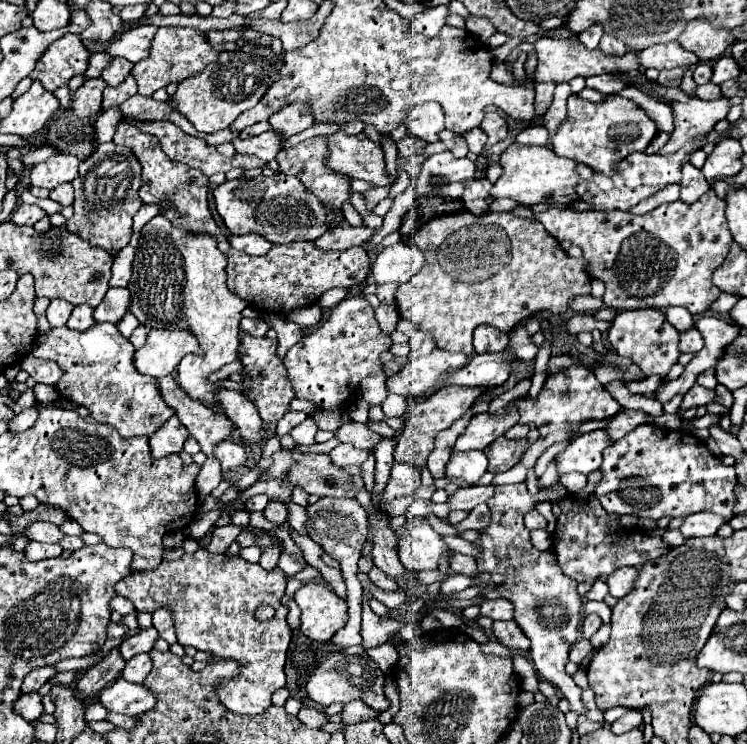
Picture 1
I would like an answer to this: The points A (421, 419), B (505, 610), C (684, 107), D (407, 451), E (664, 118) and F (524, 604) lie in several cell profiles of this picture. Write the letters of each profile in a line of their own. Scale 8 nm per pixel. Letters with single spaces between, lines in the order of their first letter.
A D
B
C
E
F

